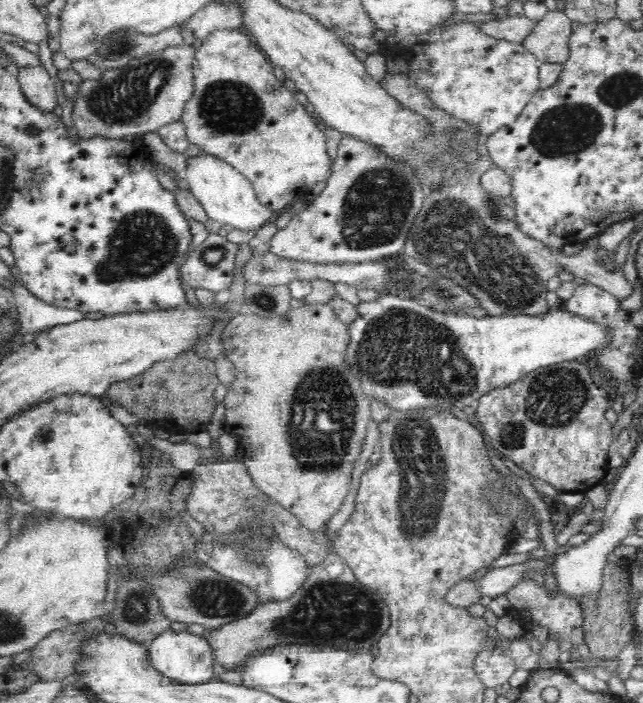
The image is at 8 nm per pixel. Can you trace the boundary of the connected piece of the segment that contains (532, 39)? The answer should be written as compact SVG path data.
M550 10L522 44L536 55L540 63L563 65L570 56L569 36L571 34L572 21L565 11Z

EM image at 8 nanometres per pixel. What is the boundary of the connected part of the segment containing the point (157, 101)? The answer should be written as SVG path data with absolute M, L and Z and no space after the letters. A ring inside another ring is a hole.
M173 44L157 53L130 60L124 68L102 71L100 80L86 80L78 85L73 123L80 139L122 140L128 136L158 132L162 126L180 121L186 104L193 98L195 78L193 62L196 48Z

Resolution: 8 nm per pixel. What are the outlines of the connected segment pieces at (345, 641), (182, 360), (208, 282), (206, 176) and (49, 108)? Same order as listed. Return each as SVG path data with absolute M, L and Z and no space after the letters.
M372 418L368 421L362 452L360 452L352 469L352 482L338 513L334 514L327 526L329 553L322 562L311 568L311 575L305 586L285 602L270 602L258 605L244 618L233 620L215 629L206 629L202 637L212 647L214 663L223 666L226 671L243 668L257 653L267 649L283 646L304 646L308 648L343 648L352 653L369 653L389 629L391 624L390 609L374 590L367 588L356 579L350 566L336 553L336 536L343 524L355 509L355 496L366 463L374 452L374 444L380 438L378 425Z
M192 348L180 351L176 358L160 359L143 374L114 382L104 395L116 405L128 408L134 416L144 418L144 422L164 420L191 431L194 424L208 424L212 420L216 406L212 394L219 383L214 361L200 356Z
M210 234L189 252L180 267L180 276L192 288L218 292L228 289L234 277L234 262L240 246L218 234Z
M213 155L190 157L187 161L186 172L182 175L183 182L203 206L208 219L212 218L221 225L230 225L236 230L260 231L277 216L278 212L260 201L252 183L230 164Z
M44 67L20 68L17 79L28 103L42 114L54 113L57 104L55 83Z

